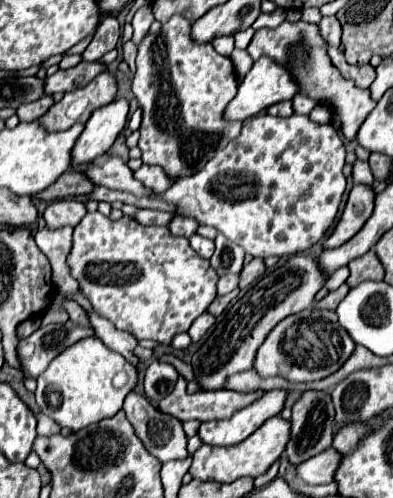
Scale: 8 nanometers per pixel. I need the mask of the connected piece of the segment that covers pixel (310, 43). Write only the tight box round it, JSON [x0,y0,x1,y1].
[248,21,376,141]

